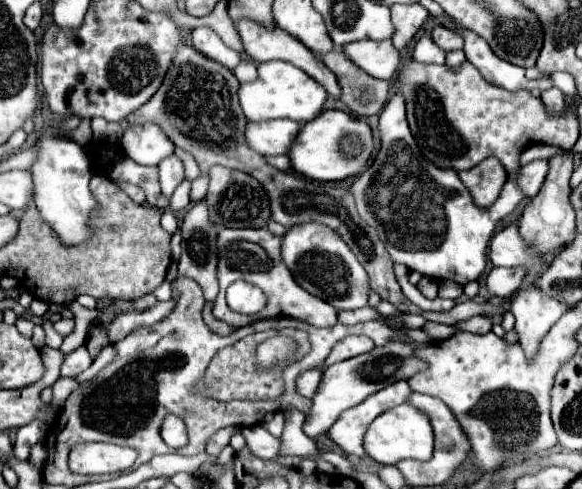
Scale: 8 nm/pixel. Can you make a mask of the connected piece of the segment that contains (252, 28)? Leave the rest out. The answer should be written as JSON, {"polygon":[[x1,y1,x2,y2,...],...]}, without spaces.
{"polygon":[[242,19,236,27,238,27,238,33,240,33,240,37,242,37,244,49,246,49,246,53,248,53,252,59,256,59,256,61,260,61,260,63,264,63,264,61,274,61,274,59,278,59,278,61,288,61,288,63,300,67,302,71,306,71,308,75,312,75,312,79,316,79,318,83,322,83,322,85,326,87,326,91,328,91,332,97,340,99,342,91,340,91,340,85,338,85,334,73,332,73,322,61,318,61,318,57,312,55,312,51,308,51,308,47,306,47,304,43,300,43,298,39,294,39,292,35,288,35,288,33,282,31,282,29,272,29,272,31,270,31,270,29,262,27,262,25,258,25,258,23,254,23,254,21,246,21,246,19]]}

